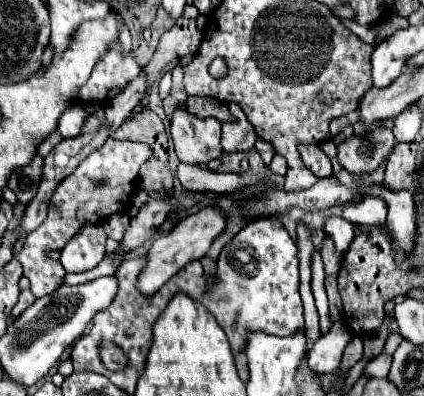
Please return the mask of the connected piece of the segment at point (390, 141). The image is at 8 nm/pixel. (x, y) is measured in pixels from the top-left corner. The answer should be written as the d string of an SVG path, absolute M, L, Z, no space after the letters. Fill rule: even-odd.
M376 127L374 131L352 137L338 147L338 161L352 173L352 175L366 175L372 173L392 151L396 145L396 137L386 127Z

